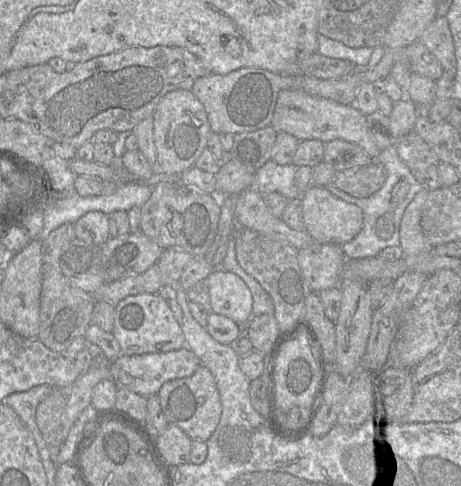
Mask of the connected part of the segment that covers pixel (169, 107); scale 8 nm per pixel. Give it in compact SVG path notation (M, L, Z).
M175 90L161 99L152 117L154 119L153 141L157 156L152 166L153 172L179 176L194 166L207 148L208 139L213 133L204 107L191 90Z

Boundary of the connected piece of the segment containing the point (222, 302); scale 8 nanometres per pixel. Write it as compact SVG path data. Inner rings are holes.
M217 267L205 280L212 312L223 315L238 325L245 325L250 321L252 294L239 276Z

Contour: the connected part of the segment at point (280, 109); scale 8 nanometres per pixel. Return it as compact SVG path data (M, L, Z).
M288 89L279 92L270 126L277 133L288 133L299 141L319 140L325 143L341 139L354 143L374 161L381 152L371 137L366 115L362 114L354 104L341 104L334 100L309 95L301 90Z

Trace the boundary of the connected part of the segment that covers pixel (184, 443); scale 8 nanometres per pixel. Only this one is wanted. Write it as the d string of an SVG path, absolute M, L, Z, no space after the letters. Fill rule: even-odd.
M169 423L165 431L155 438L169 464L179 466L190 462L192 439L178 426Z

